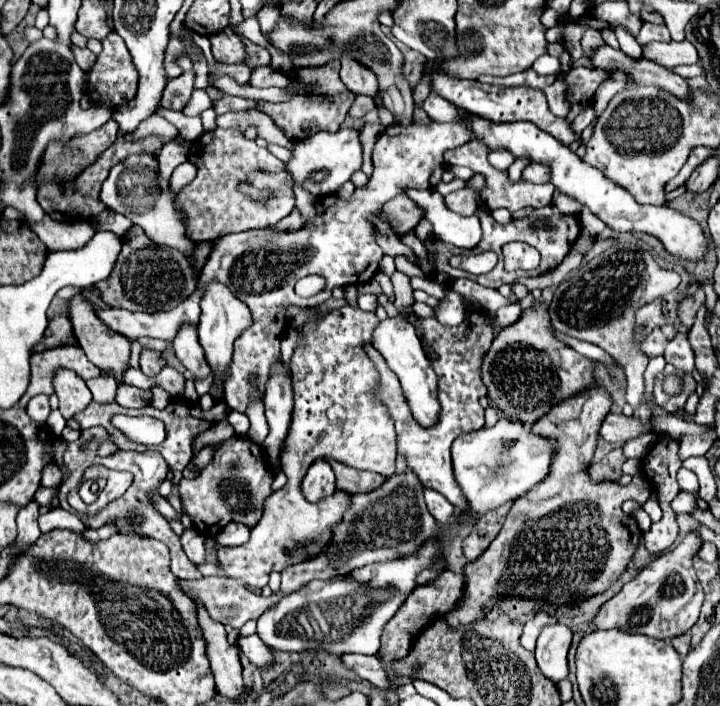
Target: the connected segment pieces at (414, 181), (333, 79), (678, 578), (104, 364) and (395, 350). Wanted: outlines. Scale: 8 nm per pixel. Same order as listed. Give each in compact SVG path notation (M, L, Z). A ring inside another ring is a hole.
M466 121L453 123L436 123L431 122L430 126L420 125L420 123L412 123L408 127L394 123L390 127L384 129L384 133L378 137L374 151L372 151L372 161L374 161L374 175L370 177L366 187L356 187L354 195L350 199L340 199L336 195L330 197L320 197L316 199L316 219L308 225L304 225L298 231L272 231L272 229L252 229L252 231L244 231L244 233L232 233L226 237L220 237L218 241L212 243L212 251L210 257L206 259L206 265L202 269L202 279L200 283L208 283L208 281L220 281L228 287L232 287L234 283L234 295L244 301L254 317L254 323L248 331L244 331L236 341L234 341L234 355L232 355L232 365L230 365L230 377L226 381L226 405L234 411L244 413L248 403L250 403L250 381L248 381L248 373L256 371L256 383L260 387L260 391L264 393L264 385L268 381L268 371L270 365L278 359L280 353L280 337L282 331L288 325L286 319L286 309L290 305L298 305L298 307L308 307L308 305L320 305L322 301L326 301L332 295L334 287L344 287L344 285L362 285L366 281L372 279L372 275L376 275L378 271L378 263L382 259L382 249L376 245L372 233L374 227L366 221L366 217L370 213L378 213L378 209L392 197L396 197L398 193L404 193L406 187L410 189L432 189L440 183L440 175L444 171L444 151L448 149L456 149L468 141L475 139L475 134L467 125ZM306 275L322 275L326 279L326 287L318 293L318 297L312 299L302 299L296 295L294 285L298 279L306 277Z
M328 63L328 65L318 67L318 69L290 69L286 75L292 81L300 83L300 87L290 87L290 91L294 93L292 99L281 103L266 102L266 105L258 105L258 109L268 113L272 117L272 121L290 139L302 141L302 139L306 139L318 131L330 131L330 133L338 131L348 109L350 109L350 105L352 105L354 95L352 95L352 91L346 89L346 85L342 85L336 65L340 65L340 63ZM302 85L310 85L310 89L304 89Z
M696 533L684 537L684 541L672 551L660 555L652 565L642 569L622 591L602 605L594 623L598 629L620 629L626 633L640 633L654 639L672 639L684 635L698 621L704 601L702 587L696 579L692 557L698 553L702 539Z
M82 295L72 297L72 299L68 301L68 305L70 305L70 319L72 319L72 325L74 325L74 335L76 335L78 343L80 343L80 347L84 349L88 361L92 361L92 363L94 363L98 369L102 369L102 371L114 373L116 381L122 383L124 371L130 369L130 341L128 341L126 337L110 331L110 329L96 317L94 307L92 307Z
M402 317L386 319L374 331L374 347L380 351L380 355L388 363L388 367L400 379L400 387L404 391L408 405L410 405L412 417L424 429L434 427L440 421L440 411L442 411L440 401L438 401L438 377L436 377L430 361L426 359L426 355L422 351L422 345L420 345L420 339L418 339L414 327L408 321L404 321Z

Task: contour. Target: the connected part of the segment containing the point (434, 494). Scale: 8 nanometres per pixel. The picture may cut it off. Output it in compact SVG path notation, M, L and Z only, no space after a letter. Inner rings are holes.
M424 489L424 499L428 505L428 511L432 513L432 517L440 523L440 525L448 525L454 517L454 507L446 501L446 497L442 497L438 491L432 489Z

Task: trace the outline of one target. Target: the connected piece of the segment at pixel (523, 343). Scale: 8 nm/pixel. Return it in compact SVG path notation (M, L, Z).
M536 305L534 309L524 311L518 323L502 329L496 335L490 351L484 357L482 379L488 387L490 403L500 413L520 419L526 427L530 427L562 399L592 387L594 365L590 359L584 359L550 333L548 309Z

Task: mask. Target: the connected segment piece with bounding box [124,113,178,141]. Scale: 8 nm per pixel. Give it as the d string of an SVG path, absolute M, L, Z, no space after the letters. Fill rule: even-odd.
M156 113L156 115L150 115L146 121L142 121L136 133L124 135L124 139L138 141L138 139L144 139L144 137L150 137L150 135L158 135L164 141L172 141L178 135L178 129L170 121L166 121L162 115Z

